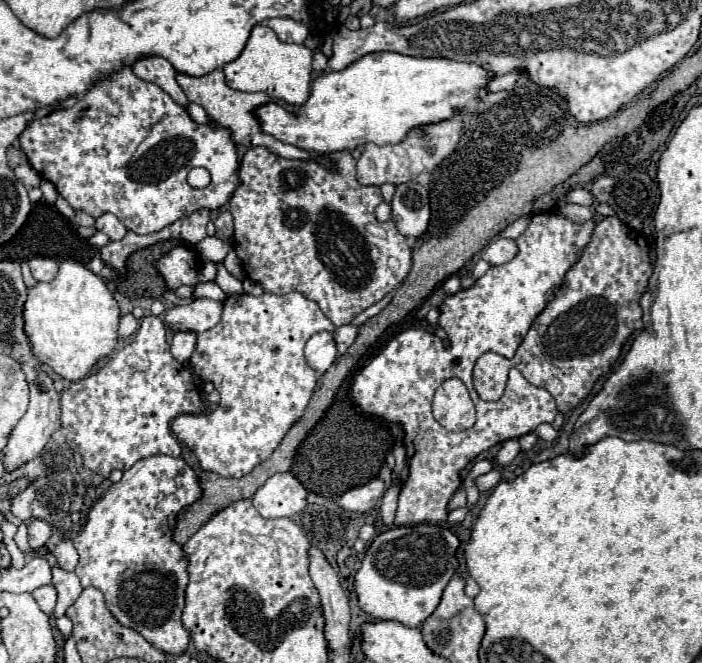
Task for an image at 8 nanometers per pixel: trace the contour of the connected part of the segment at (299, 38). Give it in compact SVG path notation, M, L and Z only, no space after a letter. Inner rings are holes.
M269 19L265 21L265 25L269 25L285 43L303 43L311 33L305 23L293 19Z

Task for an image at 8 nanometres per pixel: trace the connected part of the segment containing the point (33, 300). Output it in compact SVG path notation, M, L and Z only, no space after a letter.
M71 259L59 265L59 273L53 281L37 283L29 289L23 315L25 333L37 359L69 381L87 377L93 365L101 357L107 357L117 345L121 311L113 293L99 275Z

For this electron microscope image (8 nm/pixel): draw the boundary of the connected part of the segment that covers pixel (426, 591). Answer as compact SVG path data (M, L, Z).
M429 523L393 527L377 535L355 573L353 587L359 607L375 619L393 619L407 627L421 627L437 609L443 589L457 573L457 547L459 539L453 531Z

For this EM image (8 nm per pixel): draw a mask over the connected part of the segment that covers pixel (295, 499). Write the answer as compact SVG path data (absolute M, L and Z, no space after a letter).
M277 473L253 495L253 505L261 517L291 517L301 513L307 505L307 489L291 473Z

